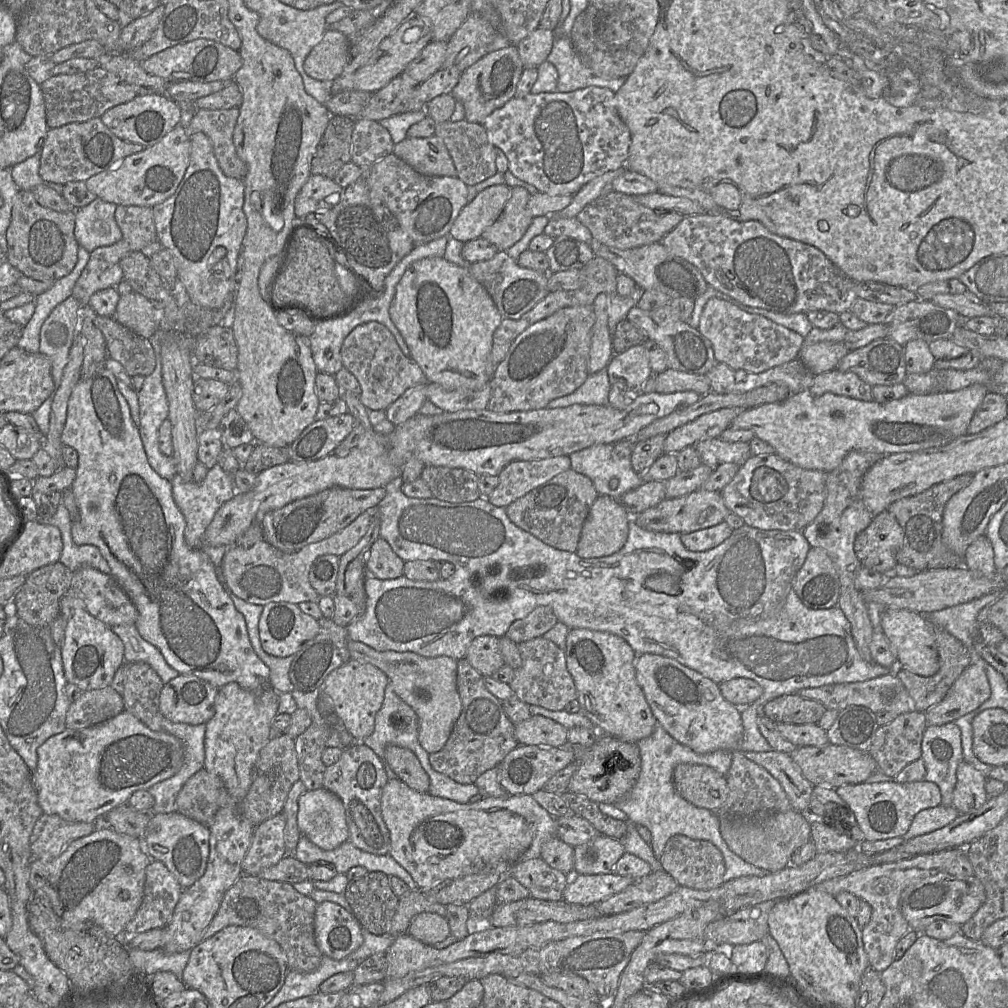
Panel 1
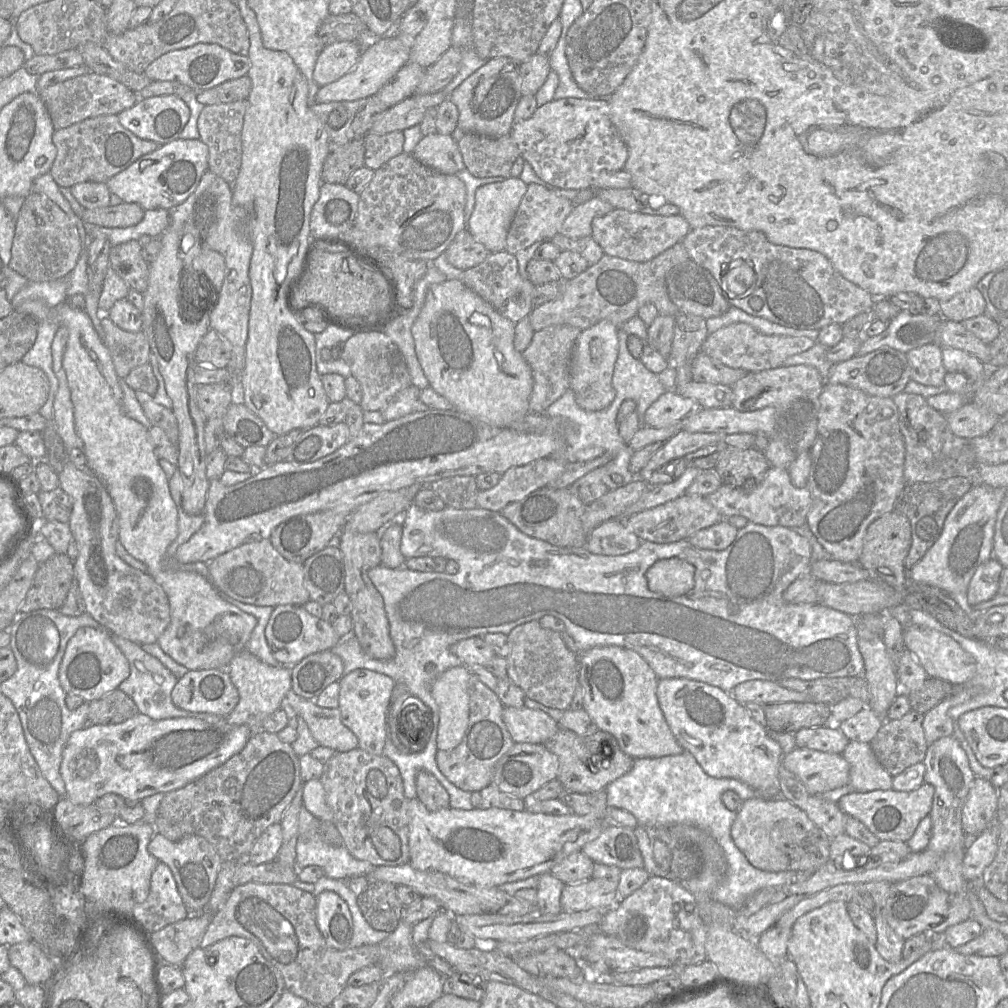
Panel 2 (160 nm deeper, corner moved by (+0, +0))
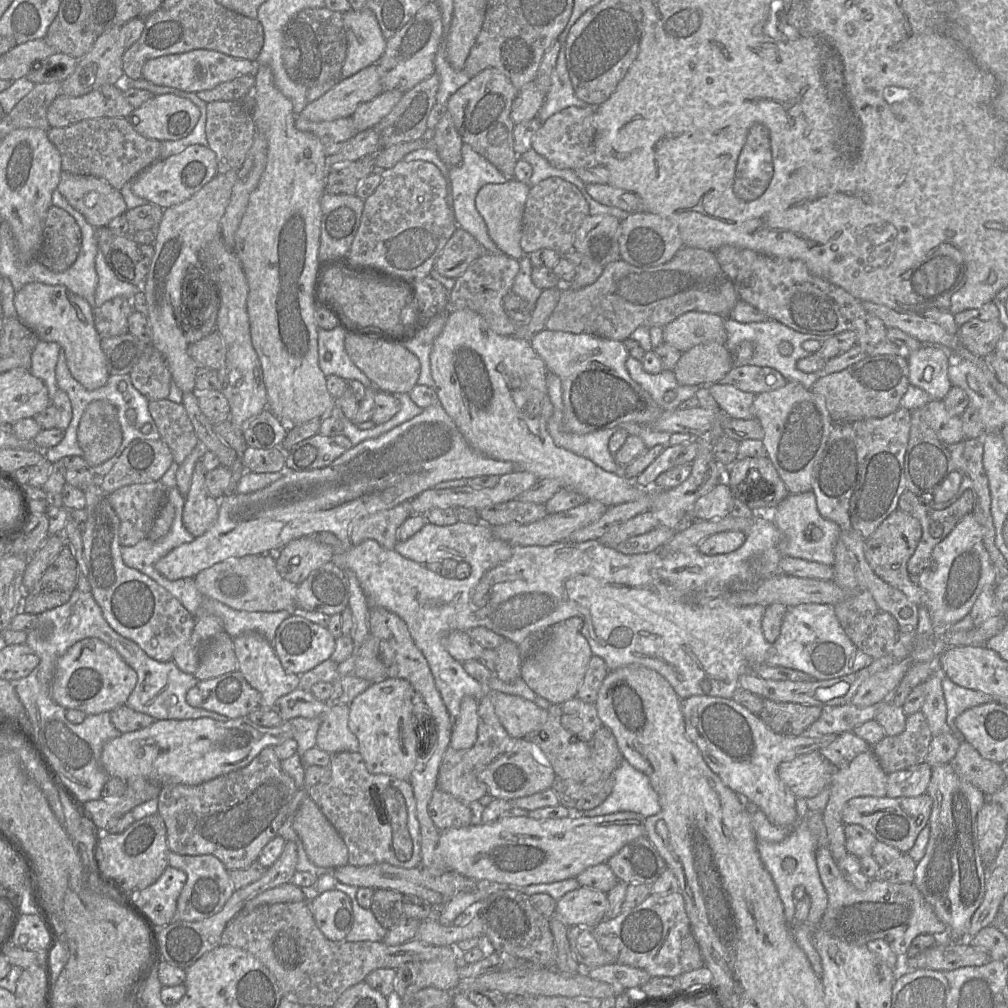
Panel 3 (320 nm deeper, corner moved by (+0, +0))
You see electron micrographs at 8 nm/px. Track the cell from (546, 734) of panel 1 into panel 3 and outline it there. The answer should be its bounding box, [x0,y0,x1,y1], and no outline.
[488,690,544,740]

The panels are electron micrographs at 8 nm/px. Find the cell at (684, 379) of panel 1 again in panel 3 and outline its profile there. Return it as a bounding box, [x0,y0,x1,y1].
[709,384,755,418]

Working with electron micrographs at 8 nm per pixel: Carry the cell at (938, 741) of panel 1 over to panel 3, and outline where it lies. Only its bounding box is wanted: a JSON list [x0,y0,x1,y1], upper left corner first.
[914,763,987,941]

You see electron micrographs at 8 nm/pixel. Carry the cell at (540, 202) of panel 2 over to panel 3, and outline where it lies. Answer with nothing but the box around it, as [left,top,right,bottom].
[520,177,590,256]

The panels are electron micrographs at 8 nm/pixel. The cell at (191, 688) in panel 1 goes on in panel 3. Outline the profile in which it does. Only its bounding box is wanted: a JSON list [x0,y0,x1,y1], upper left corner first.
[188,671,261,717]

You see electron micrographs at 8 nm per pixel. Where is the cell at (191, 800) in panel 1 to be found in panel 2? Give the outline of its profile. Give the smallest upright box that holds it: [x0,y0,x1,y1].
[154,730,304,861]

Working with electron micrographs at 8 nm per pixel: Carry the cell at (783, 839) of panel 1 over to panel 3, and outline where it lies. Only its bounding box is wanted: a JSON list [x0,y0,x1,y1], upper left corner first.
[815,846,947,960]

